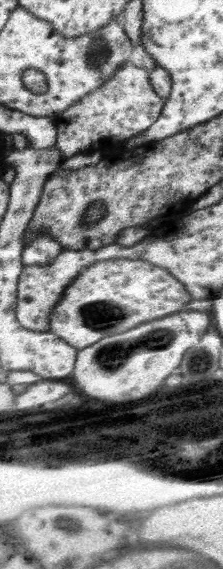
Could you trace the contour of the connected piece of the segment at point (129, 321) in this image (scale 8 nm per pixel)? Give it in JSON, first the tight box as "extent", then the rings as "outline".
{"extent":[47,260,193,349],"outline":[[[112,260],[96,262],[92,267],[86,267],[70,282],[67,290],[64,290],[63,298],[60,298],[51,309],[47,331],[60,336],[76,349],[84,349],[100,339],[116,335],[142,323],[154,321],[164,316],[185,309],[193,299],[185,290],[184,283],[162,270],[157,265],[142,260]]]}

